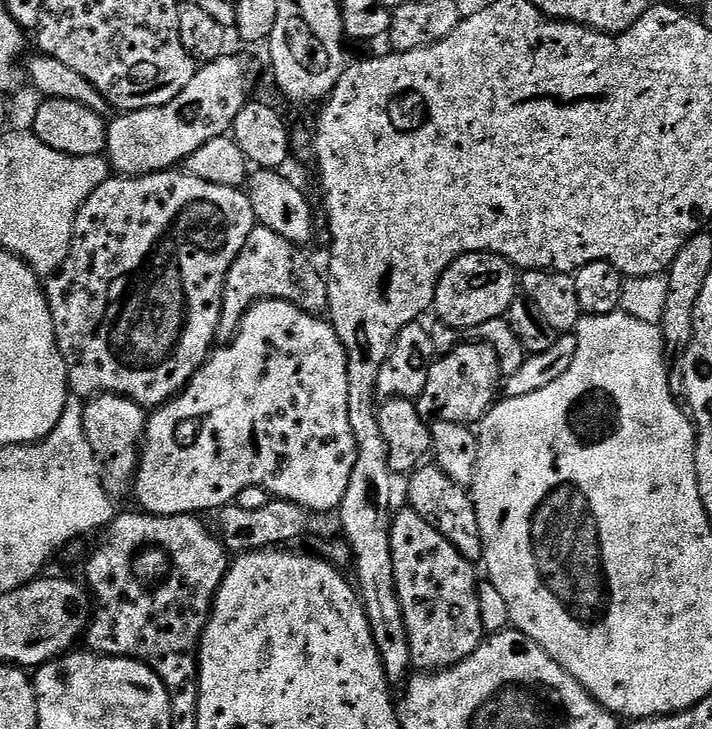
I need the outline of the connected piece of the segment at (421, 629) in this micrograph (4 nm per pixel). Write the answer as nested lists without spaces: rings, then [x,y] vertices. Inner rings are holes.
[[[401,507],[392,517],[390,550],[394,554],[394,582],[398,586],[398,598],[402,602],[402,614],[406,618],[406,630],[410,634],[412,663],[420,670],[452,668],[462,662],[486,639],[479,613],[478,577],[473,561],[462,558],[422,514],[410,507]]]

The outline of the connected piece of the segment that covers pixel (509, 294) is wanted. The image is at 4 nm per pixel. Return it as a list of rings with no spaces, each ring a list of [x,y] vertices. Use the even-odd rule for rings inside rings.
[[[467,252],[442,274],[436,287],[435,319],[455,328],[477,328],[482,322],[507,317],[518,295],[518,269],[492,252]]]

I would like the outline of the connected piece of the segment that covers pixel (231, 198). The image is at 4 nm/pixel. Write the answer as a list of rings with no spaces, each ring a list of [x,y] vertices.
[[[183,170],[151,172],[145,176],[116,174],[102,182],[102,186],[98,186],[98,190],[94,190],[94,194],[86,198],[86,202],[74,218],[74,230],[66,262],[62,262],[60,269],[46,280],[48,305],[54,318],[58,350],[66,362],[71,395],[76,398],[91,398],[100,395],[101,392],[113,392],[115,396],[130,398],[145,410],[155,410],[182,392],[217,343],[216,331],[222,310],[222,290],[226,274],[230,266],[234,266],[234,258],[238,258],[242,246],[246,246],[250,230],[256,227],[258,227],[256,215],[250,206],[247,191],[230,186],[214,186],[214,182],[202,182],[202,178],[194,178]]]

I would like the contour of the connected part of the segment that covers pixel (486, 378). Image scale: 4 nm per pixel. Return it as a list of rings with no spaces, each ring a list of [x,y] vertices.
[[[469,342],[460,344],[454,350],[437,355],[431,366],[428,367],[428,377],[426,378],[426,390],[417,396],[414,403],[418,414],[427,420],[429,425],[438,422],[458,422],[469,426],[479,425],[485,414],[492,409],[493,404],[498,399],[498,391],[502,388],[502,377],[500,375],[500,363],[498,354],[490,347],[489,344],[479,342]]]

